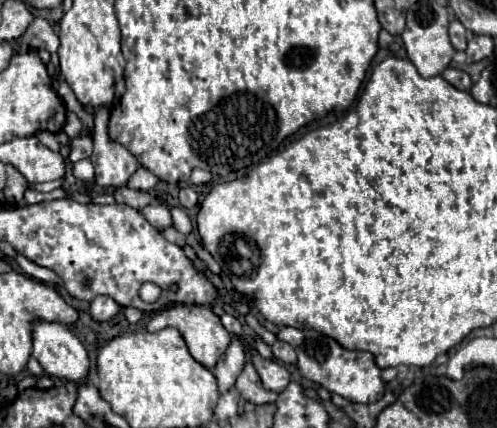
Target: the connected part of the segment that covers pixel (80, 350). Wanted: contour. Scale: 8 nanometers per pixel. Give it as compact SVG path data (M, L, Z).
M57 322L33 324L33 356L51 378L79 384L89 374L87 350L69 328Z

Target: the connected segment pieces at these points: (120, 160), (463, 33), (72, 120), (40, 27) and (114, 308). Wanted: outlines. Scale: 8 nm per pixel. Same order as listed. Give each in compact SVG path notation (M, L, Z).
M101 108L95 112L95 150L91 154L91 162L95 166L95 182L101 186L121 188L127 184L129 176L139 168L137 158L119 142L109 138L107 132L109 108Z
M453 20L451 26L449 26L449 38L451 38L451 44L453 44L457 50L465 50L465 48L467 48L469 32L467 32L467 28L465 28L459 20Z
M67 112L67 120L65 120L63 130L67 132L69 138L79 138L79 136L81 136L81 128L79 128L79 118L77 118L77 114Z
M35 18L33 24L29 26L29 30L25 32L23 40L33 50L45 48L49 52L55 52L57 46L59 46L59 38L57 38L57 34L53 32L51 24L45 18Z
M97 296L91 302L91 316L95 320L99 320L99 322L111 320L119 310L121 310L121 306L113 298L109 298L109 296Z

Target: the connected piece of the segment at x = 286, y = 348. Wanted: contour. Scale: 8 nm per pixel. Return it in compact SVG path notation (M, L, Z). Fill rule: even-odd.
M277 340L277 342L271 346L271 350L273 350L273 356L275 356L279 362L283 362L283 364L295 364L295 362L297 362L297 354L295 354L293 346L289 346L287 342Z

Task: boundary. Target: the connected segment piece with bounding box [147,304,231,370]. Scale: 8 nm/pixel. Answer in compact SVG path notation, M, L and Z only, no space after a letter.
M171 306L169 310L163 310L161 314L155 314L149 324L147 324L147 330L149 332L157 332L157 330L163 330L165 326L173 326L181 332L183 340L187 342L187 348L191 352L191 356L203 364L205 368L213 368L217 364L217 360L221 358L221 354L227 350L231 338L229 338L229 332L223 328L219 316L215 316L209 306Z

